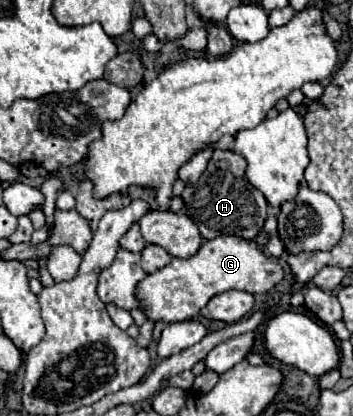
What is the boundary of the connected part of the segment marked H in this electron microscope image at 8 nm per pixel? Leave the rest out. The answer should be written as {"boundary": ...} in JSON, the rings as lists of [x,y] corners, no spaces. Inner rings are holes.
{"boundary":[[[214,149],[214,155],[198,179],[196,185],[188,185],[182,191],[186,215],[198,225],[204,239],[214,239],[220,235],[238,235],[244,239],[254,239],[264,221],[268,203],[264,195],[246,179],[246,159],[234,151]]]}

